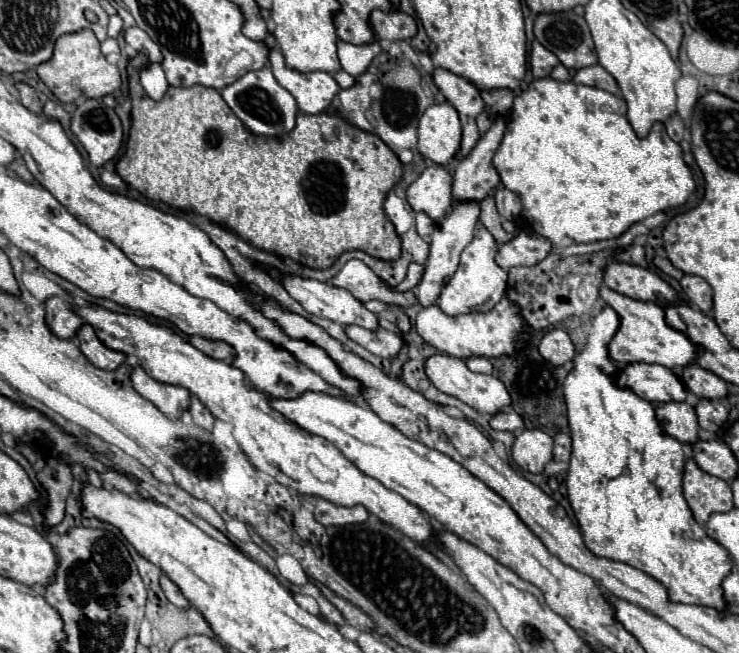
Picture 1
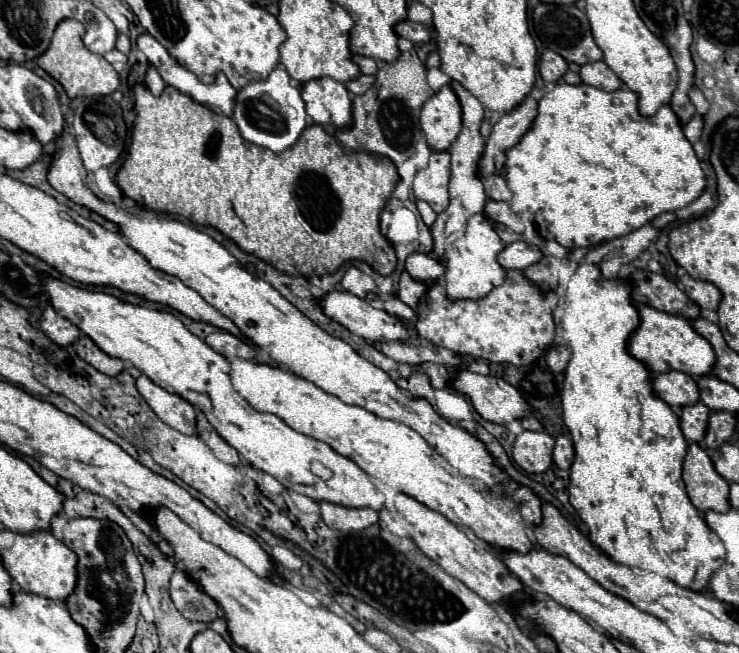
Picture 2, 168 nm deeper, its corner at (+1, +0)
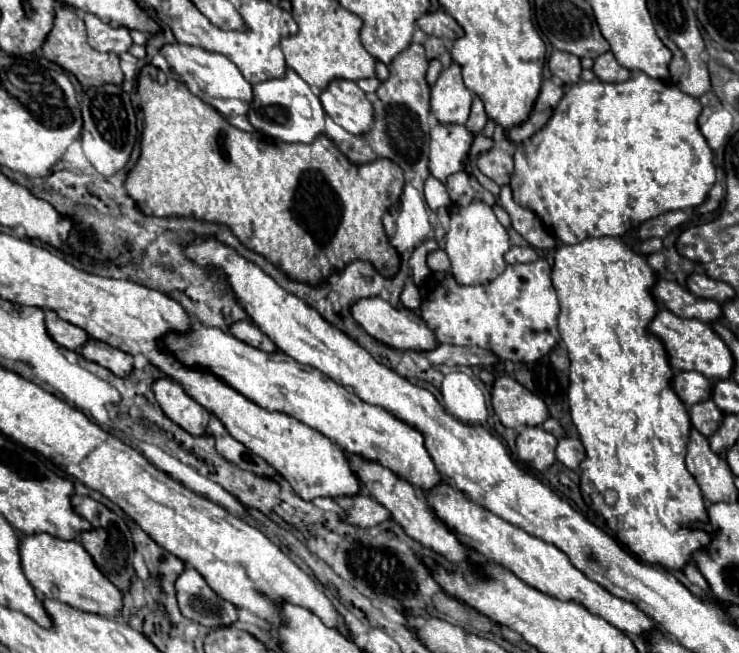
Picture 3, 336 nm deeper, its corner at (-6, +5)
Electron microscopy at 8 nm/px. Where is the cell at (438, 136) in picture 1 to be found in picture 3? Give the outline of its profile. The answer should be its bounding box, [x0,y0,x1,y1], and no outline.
[430,62,472,124]

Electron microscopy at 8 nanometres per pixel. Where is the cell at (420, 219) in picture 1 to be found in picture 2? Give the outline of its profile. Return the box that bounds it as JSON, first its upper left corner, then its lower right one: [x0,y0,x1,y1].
[417,201,437,227]

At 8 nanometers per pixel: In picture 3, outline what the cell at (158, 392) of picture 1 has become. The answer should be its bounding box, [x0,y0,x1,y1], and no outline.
[152,378,210,436]

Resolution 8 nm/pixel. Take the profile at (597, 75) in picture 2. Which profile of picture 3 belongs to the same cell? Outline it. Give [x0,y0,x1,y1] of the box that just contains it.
[592,52,630,82]

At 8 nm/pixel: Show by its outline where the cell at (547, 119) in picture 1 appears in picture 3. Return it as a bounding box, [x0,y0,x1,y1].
[510,72,716,244]

